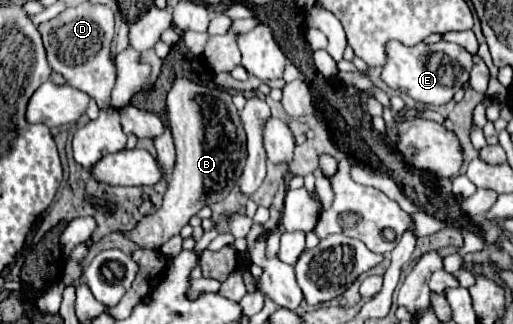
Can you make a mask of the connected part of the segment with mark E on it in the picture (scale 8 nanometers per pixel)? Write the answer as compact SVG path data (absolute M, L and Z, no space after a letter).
M401 42L387 44L387 64L383 66L381 78L387 86L409 94L413 100L425 106L441 106L447 104L453 94L467 84L469 72L473 68L473 56L459 44L453 42L437 42L437 44L415 44L403 46Z

